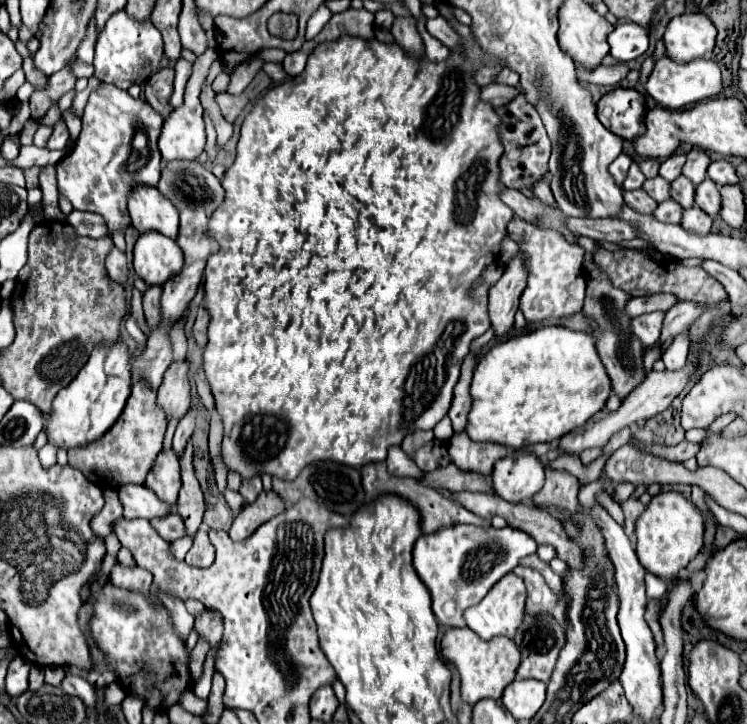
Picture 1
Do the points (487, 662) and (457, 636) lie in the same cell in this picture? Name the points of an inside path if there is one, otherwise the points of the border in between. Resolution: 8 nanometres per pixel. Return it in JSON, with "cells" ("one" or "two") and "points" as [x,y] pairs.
{"cells":"one","points":[[471,653]]}

